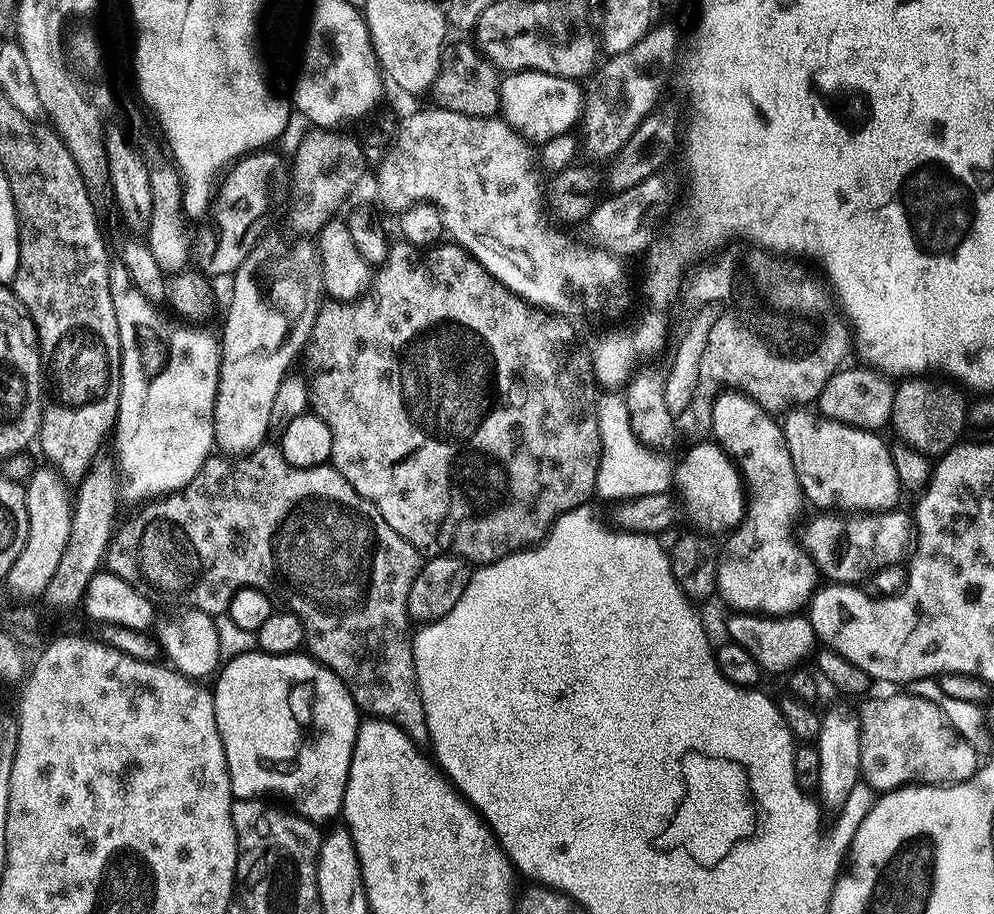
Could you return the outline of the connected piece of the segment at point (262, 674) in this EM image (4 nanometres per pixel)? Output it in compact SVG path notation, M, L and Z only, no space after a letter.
M259 650L227 661L215 680L214 718L226 750L233 797L255 800L267 797L267 792L281 792L299 815L317 826L324 826L335 816L337 819L344 811L352 751L362 723L362 713L347 686L330 668L308 654L275 656Z

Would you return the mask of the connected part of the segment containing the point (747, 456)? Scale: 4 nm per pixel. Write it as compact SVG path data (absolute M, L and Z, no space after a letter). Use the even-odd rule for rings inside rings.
M724 390L711 401L711 423L715 443L719 444L740 470L741 477L750 489L744 519L727 533L724 549L719 549L716 562L718 596L736 612L750 612L765 616L796 614L807 605L818 587L818 571L812 559L788 537L787 528L802 505L802 493L794 462L785 444L784 429L772 421L773 413L761 408L751 396L739 390Z

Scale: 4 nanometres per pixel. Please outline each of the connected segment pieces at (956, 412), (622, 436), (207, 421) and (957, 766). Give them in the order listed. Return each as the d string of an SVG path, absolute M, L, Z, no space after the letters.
M912 374L895 385L890 428L893 428L901 436L899 439L914 451L927 458L939 458L956 447L963 437L960 435L968 424L970 404L967 399L964 401L965 393L955 383L944 378L927 380L928 378L924 374Z
M604 391L597 397L599 440L602 442L596 493L600 498L623 502L646 494L667 492L675 477L673 461L663 451L640 441L633 432L625 395L621 392Z
M119 262L110 267L110 298L114 298L114 318L118 318L120 335L120 413L114 425L116 450L120 454L119 471L126 477L127 491L129 488L136 496L154 498L178 492L202 470L214 452L214 406L220 377L217 333L167 320L156 309L159 307L132 285L128 271Z
M909 694L888 696L885 700L878 701L873 708L866 709L860 716L860 774L863 781L873 790L879 789L879 776L881 776L884 779L880 784L881 793L918 784L937 786L963 784L975 775L978 767L976 752L972 748L974 748L973 741L960 736L945 720L943 713L921 697Z

